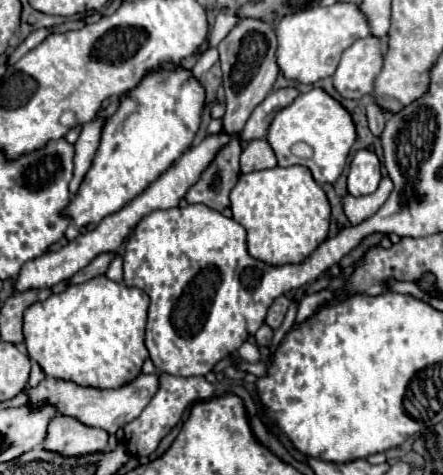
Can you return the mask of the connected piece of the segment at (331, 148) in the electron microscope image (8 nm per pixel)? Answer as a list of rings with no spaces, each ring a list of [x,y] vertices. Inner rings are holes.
[[[314,87],[306,93],[300,93],[292,105],[280,109],[270,125],[266,141],[272,145],[278,157],[280,167],[292,167],[292,165],[304,165],[312,171],[312,177],[316,183],[334,183],[346,165],[350,147],[356,139],[356,125],[352,121],[352,115],[348,109],[344,109],[334,97],[330,97],[324,89]],[[296,143],[306,144],[306,159],[292,155],[292,145]]]

